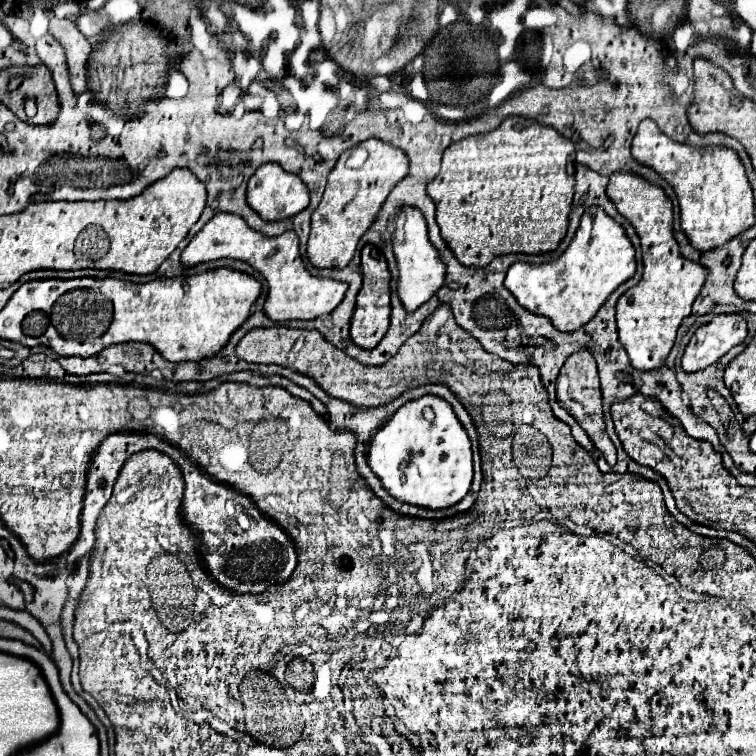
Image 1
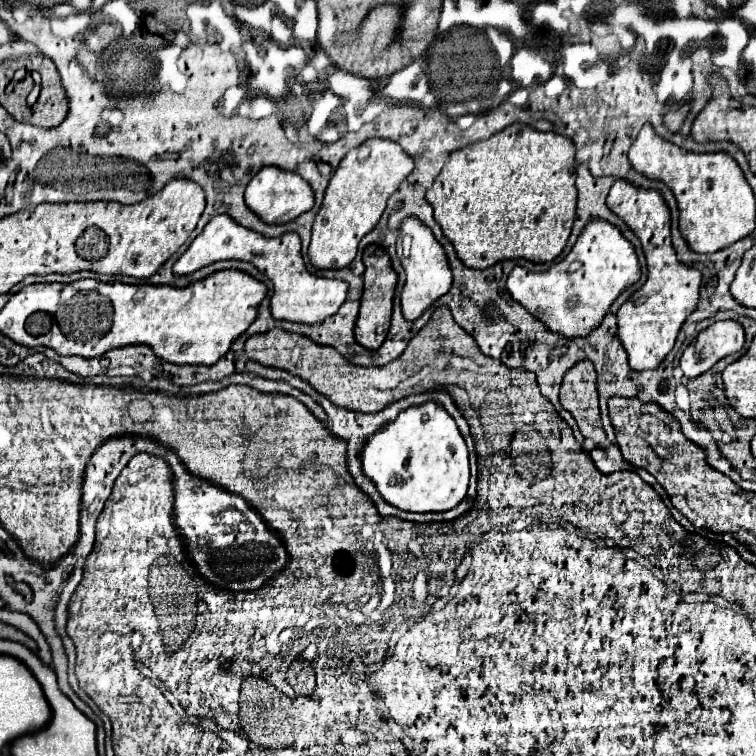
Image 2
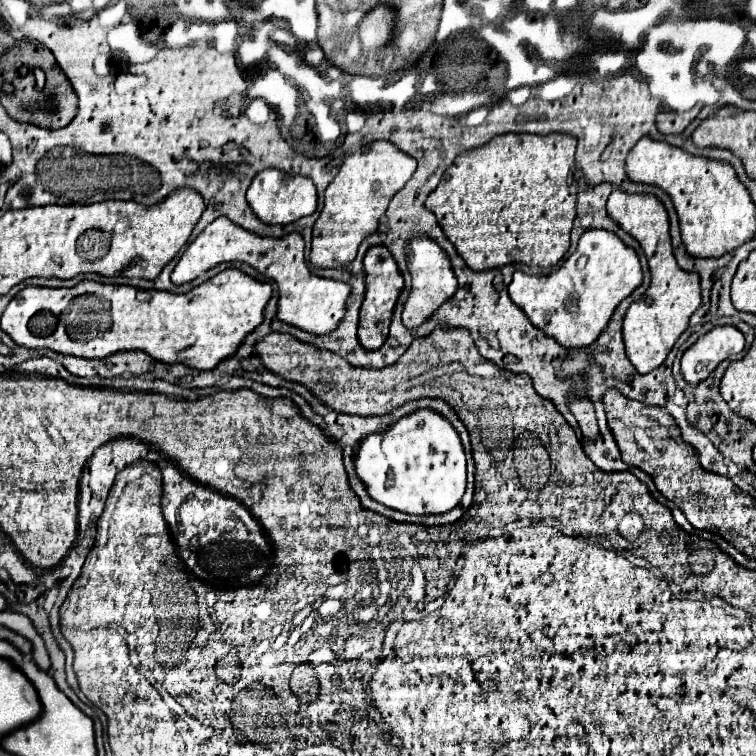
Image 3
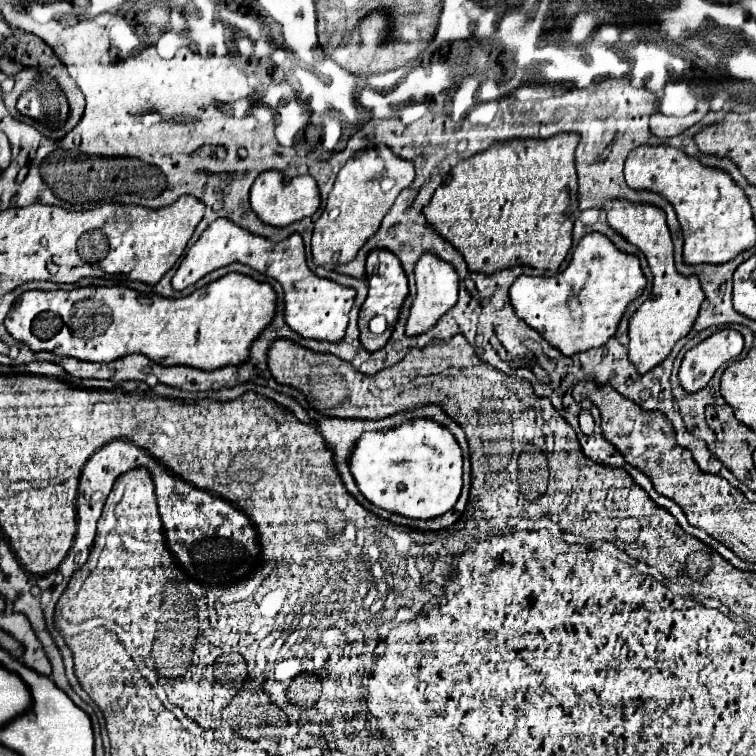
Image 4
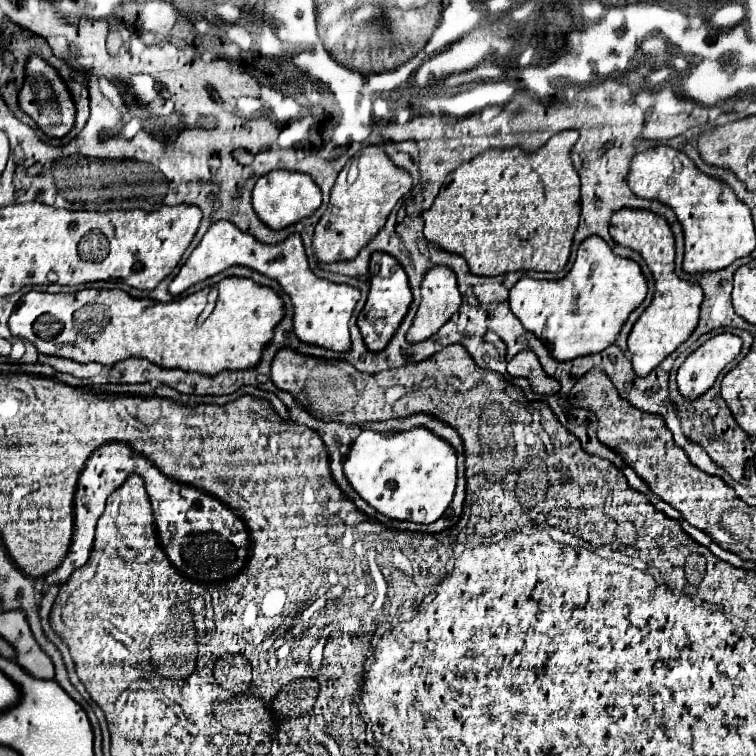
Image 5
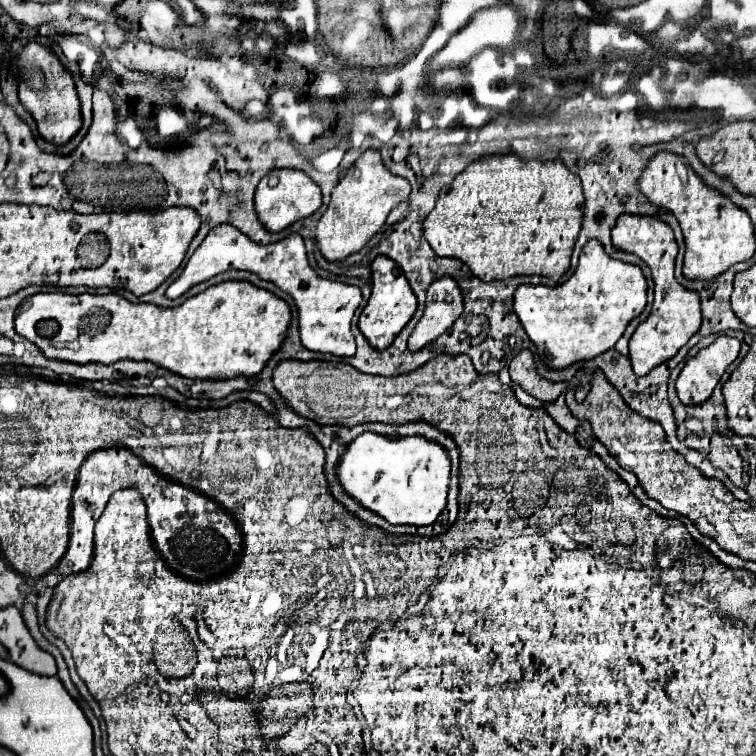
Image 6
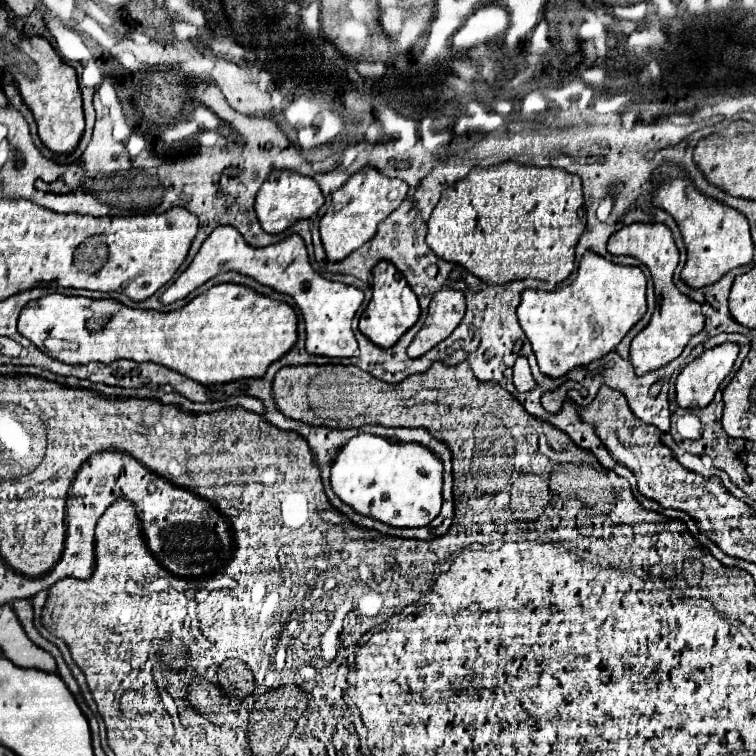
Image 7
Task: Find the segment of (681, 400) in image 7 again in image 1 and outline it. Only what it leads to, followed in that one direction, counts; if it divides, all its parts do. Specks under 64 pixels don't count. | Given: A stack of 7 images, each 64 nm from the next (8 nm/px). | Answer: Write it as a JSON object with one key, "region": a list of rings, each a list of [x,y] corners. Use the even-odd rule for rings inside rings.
{"region":[[[718,314],[708,324],[702,324],[690,338],[682,368],[698,372],[722,358],[732,346],[742,344],[746,338],[746,320],[740,314]]]}

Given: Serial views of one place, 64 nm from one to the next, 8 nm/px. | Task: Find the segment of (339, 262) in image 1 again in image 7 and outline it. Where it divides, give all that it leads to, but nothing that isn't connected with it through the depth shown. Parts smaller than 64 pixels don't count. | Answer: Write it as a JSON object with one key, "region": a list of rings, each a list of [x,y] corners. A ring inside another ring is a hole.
{"region":[[[364,166],[354,172],[344,186],[332,194],[332,204],[328,212],[320,218],[320,238],[326,250],[328,262],[340,262],[362,244],[366,244],[374,234],[378,224],[396,210],[408,194],[408,184],[398,178],[388,178],[374,166]]]}

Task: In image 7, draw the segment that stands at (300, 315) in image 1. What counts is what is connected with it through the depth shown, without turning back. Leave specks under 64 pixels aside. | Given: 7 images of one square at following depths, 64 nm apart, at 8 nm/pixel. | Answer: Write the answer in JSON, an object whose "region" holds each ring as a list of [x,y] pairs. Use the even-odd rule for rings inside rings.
{"region":[[[218,226],[202,244],[190,266],[172,282],[166,292],[160,296],[164,304],[176,302],[186,298],[192,290],[196,290],[200,284],[206,280],[214,278],[216,274],[222,272],[240,272],[246,276],[256,278],[260,284],[266,284],[282,294],[290,294],[294,302],[298,304],[304,324],[306,324],[306,350],[310,354],[320,354],[320,356],[336,356],[336,358],[346,358],[354,356],[358,350],[358,342],[352,332],[352,316],[356,314],[358,306],[364,300],[364,294],[356,286],[348,286],[342,282],[332,282],[316,274],[308,262],[308,252],[304,246],[304,240],[298,234],[288,236],[286,240],[256,248],[250,246],[244,236],[232,226]]]}

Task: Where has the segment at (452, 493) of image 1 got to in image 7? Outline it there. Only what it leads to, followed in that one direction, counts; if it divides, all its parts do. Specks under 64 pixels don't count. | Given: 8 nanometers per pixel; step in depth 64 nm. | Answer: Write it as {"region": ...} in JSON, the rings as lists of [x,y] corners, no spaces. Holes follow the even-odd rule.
{"region":[[[374,434],[354,436],[332,464],[332,490],[356,512],[390,526],[428,526],[442,508],[442,460],[418,442],[390,442]]]}

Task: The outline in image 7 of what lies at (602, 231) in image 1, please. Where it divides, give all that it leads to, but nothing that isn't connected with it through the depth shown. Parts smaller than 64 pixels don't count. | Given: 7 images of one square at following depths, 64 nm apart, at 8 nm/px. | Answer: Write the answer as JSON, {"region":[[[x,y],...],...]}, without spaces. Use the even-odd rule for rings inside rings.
{"region":[[[588,250],[582,260],[576,278],[554,292],[546,290],[524,290],[520,306],[516,310],[522,330],[526,332],[532,350],[538,358],[538,366],[546,376],[560,378],[574,366],[586,366],[592,360],[602,358],[610,350],[618,346],[618,342],[626,336],[626,332],[644,316],[646,312],[646,276],[638,266],[618,266],[600,254]]]}

